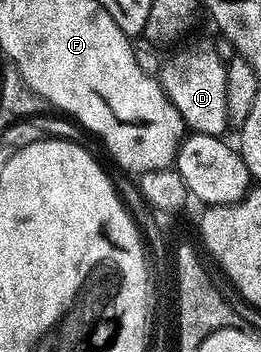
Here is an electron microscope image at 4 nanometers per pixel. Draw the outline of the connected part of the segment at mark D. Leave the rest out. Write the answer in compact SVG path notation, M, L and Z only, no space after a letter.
M191 50L181 52L167 59L160 65L159 83L161 89L165 92L165 97L173 103L175 110L181 115L181 120L185 123L186 129L190 133L198 132L208 136L226 135L225 128L230 127L229 123L229 106L227 100L227 64L221 61L213 50Z

